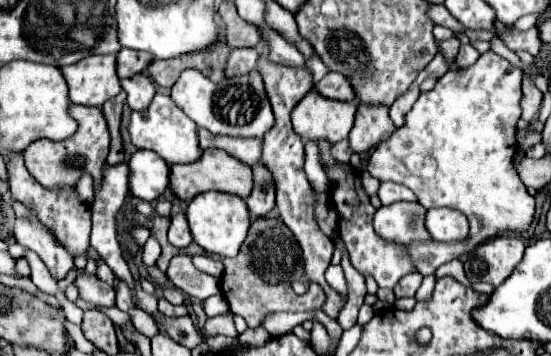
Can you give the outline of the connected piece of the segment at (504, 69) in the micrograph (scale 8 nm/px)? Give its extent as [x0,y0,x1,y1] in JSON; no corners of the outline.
[367,51,535,275]

